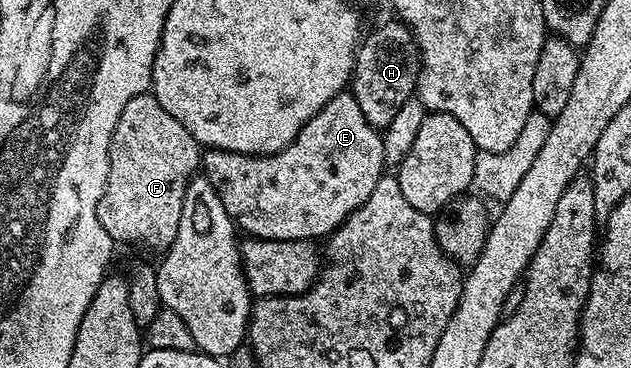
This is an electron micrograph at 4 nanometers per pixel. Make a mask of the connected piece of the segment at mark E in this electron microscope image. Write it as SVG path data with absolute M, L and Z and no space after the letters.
M351 91L339 92L314 118L302 126L292 144L287 144L272 156L247 156L227 152L221 148L208 148L202 156L202 175L212 184L226 206L226 214L234 217L249 237L257 240L310 240L327 238L343 224L345 218L358 210L374 194L381 176L385 175L383 135L362 114Z

